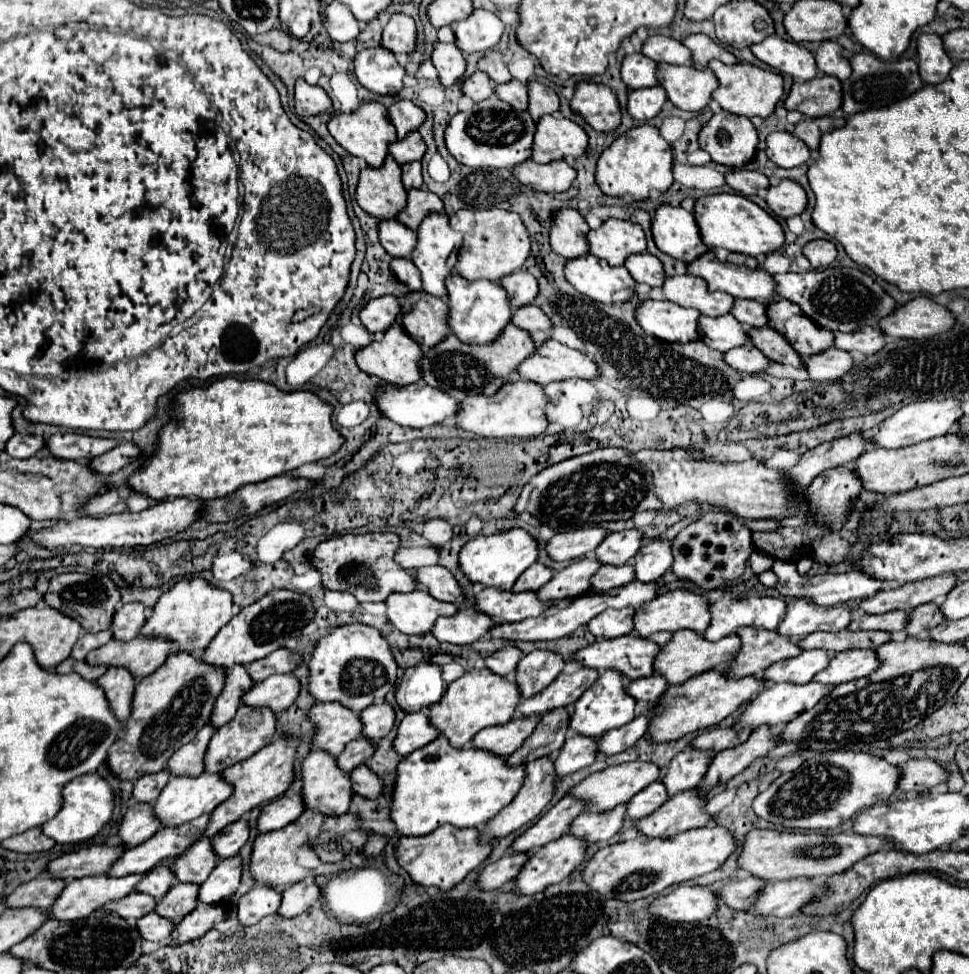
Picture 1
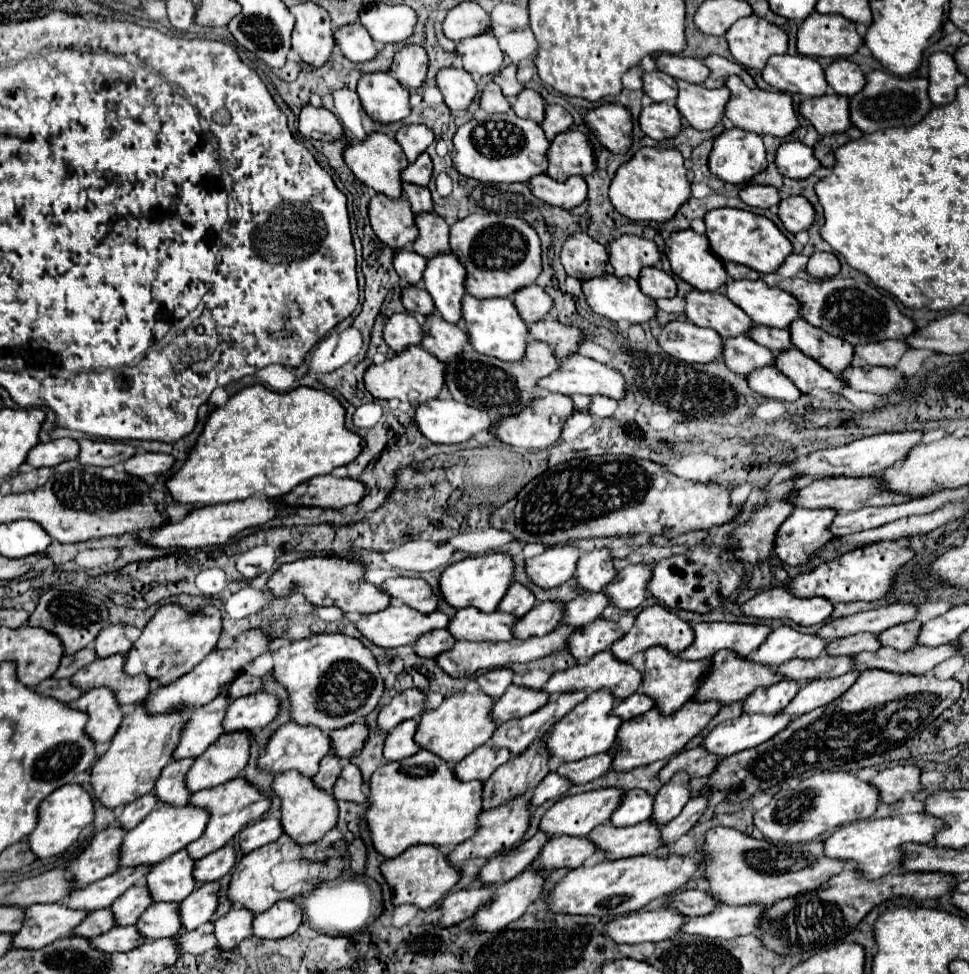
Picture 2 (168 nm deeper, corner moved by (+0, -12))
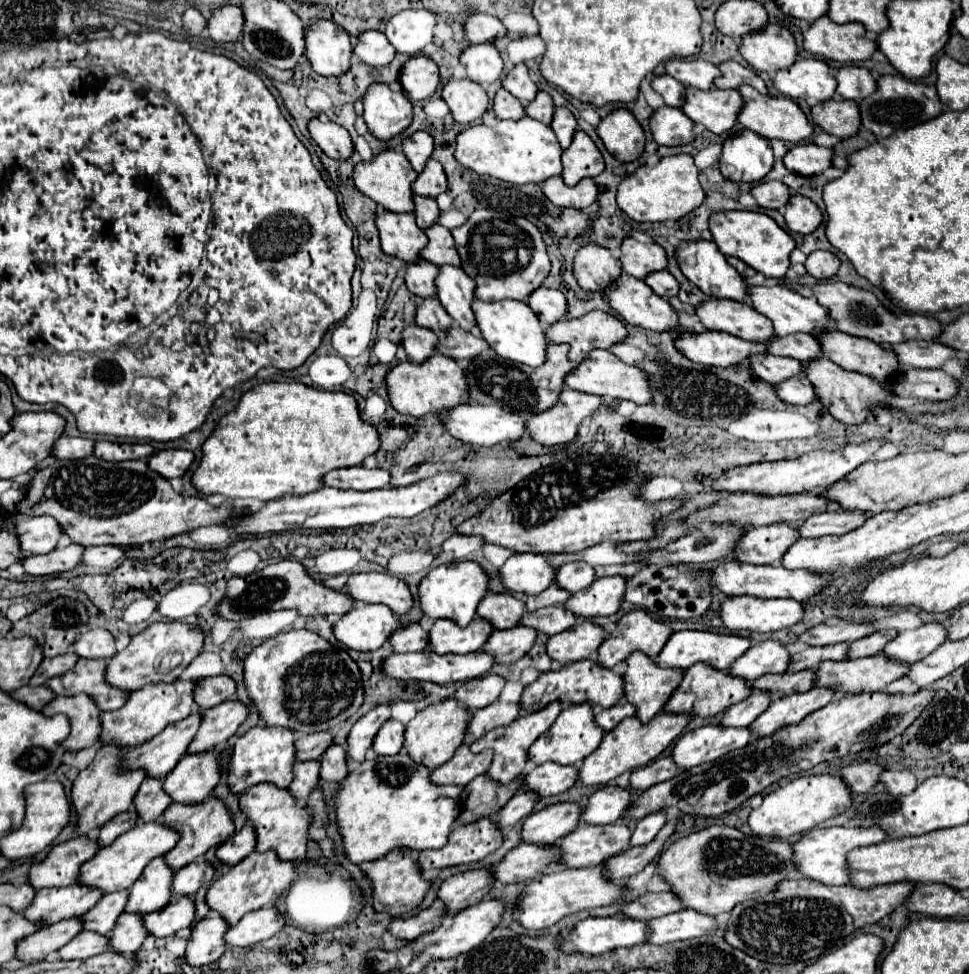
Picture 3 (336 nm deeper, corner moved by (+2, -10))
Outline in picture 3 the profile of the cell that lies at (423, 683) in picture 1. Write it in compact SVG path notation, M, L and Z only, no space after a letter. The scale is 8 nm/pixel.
M380 704L372 708L366 716L362 716L354 728L348 734L348 762L362 762L366 750L372 746L372 738L376 738L376 730L390 718L392 706L390 704Z

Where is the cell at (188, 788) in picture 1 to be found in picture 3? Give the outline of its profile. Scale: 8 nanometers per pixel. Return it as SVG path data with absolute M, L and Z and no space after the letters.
M142 822L140 826L134 826L132 830L118 836L116 842L112 842L110 846L100 848L96 852L96 856L80 868L80 884L96 886L104 894L124 890L124 888L132 886L132 882L136 882L136 878L140 878L140 870L144 870L144 866L152 858L162 856L168 850L172 850L176 840L180 840L180 834L176 834L172 828L168 828L160 822Z

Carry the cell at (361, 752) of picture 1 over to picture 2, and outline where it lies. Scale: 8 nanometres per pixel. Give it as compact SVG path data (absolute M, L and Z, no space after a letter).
M326 754L320 760L320 770L312 776L314 784L318 784L318 788L322 790L330 790L334 786L334 780L338 778L338 772L342 770L340 760L334 754Z

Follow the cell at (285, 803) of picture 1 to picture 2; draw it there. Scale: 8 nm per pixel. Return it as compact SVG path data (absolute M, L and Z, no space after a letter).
M264 818L258 820L254 824L248 824L242 832L240 832L240 840L238 846L242 850L242 854L248 854L268 842L274 842L282 836L282 828L278 828L278 820L276 818Z

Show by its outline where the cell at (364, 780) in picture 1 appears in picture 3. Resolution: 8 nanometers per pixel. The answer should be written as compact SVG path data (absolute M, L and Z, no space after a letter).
M332 744L322 760L320 760L320 778L326 782L344 782L344 778L348 776L348 758L346 758L346 750L338 744Z

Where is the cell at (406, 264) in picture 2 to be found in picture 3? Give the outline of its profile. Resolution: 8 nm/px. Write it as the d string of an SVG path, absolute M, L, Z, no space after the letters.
M420 258L418 262L412 262L412 264L406 262L404 280L406 280L406 286L410 292L414 292L420 298L428 298L428 296L436 294L436 288L434 288L436 274L438 274L438 266Z

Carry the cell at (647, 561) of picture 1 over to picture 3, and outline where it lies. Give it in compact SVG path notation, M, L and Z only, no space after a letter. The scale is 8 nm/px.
M622 576L598 578L586 590L572 594L564 606L582 618L612 616L622 608L624 586L626 582Z

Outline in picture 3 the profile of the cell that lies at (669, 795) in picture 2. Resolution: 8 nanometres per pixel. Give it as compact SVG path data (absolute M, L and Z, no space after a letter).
M660 810L656 814L650 814L648 818L642 818L636 828L634 828L634 834L632 834L632 846L642 846L642 844L648 844L654 840L654 836L660 832L660 828L666 824L668 816L666 814L660 814Z

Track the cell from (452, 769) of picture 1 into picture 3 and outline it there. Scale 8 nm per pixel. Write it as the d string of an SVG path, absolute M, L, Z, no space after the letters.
M406 750L396 756L364 760L348 774L336 796L336 818L348 860L354 864L380 860L400 846L416 852L444 846L460 816L460 790L464 788L432 784L430 770L412 762Z

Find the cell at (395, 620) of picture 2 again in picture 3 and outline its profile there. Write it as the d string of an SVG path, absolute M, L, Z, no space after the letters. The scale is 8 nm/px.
M370 604L370 606L352 608L348 614L344 614L334 624L334 636L348 648L370 652L370 650L378 650L398 628L400 628L400 616L394 616L392 610L388 610L388 606L384 604Z

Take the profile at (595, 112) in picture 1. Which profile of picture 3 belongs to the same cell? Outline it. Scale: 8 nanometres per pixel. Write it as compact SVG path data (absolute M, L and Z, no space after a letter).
M618 108L600 120L596 126L606 150L620 162L636 160L644 150L644 130L634 114L626 108Z

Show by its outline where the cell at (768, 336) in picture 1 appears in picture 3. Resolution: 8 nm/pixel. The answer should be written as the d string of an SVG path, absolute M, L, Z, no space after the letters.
M816 358L816 362L804 362L804 376L812 382L812 386L816 386L816 398L828 408L828 412L836 420L844 424L864 422L870 406L876 406L892 396L882 382L876 382L874 378L862 376L858 372L846 372L828 358Z

